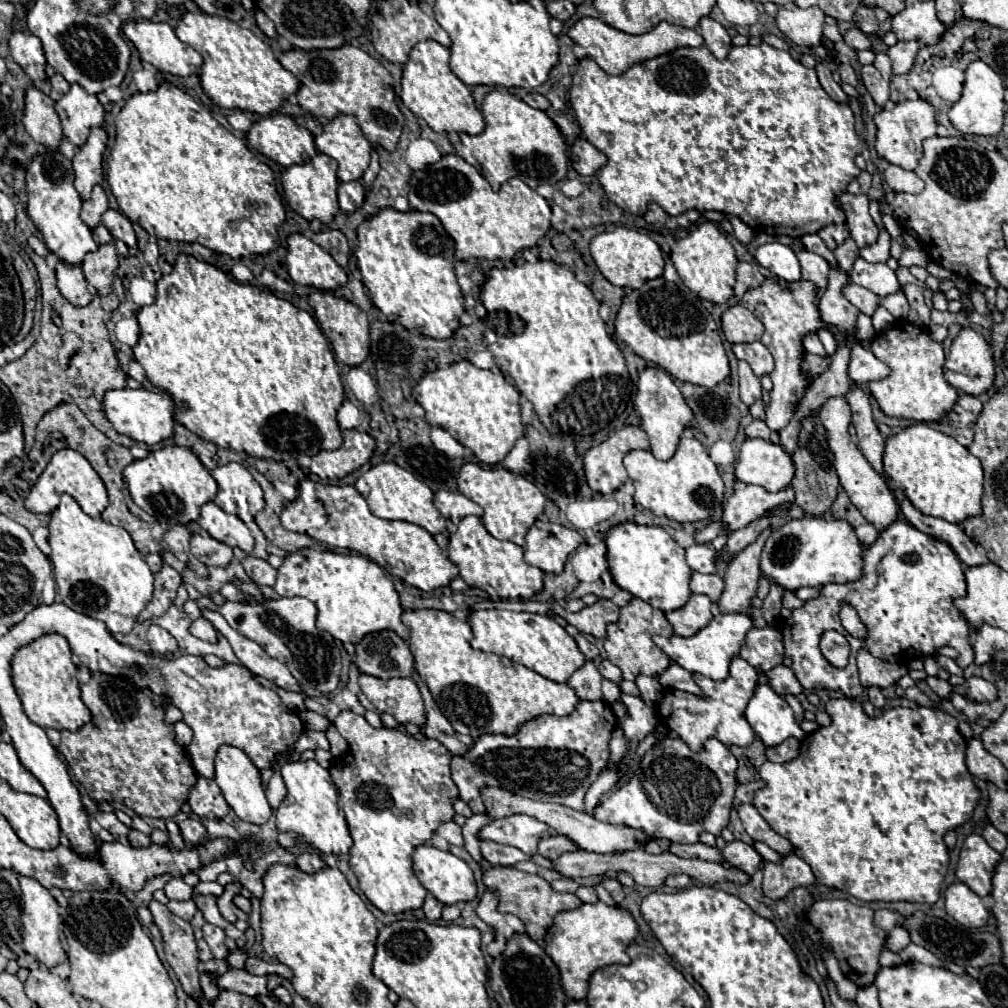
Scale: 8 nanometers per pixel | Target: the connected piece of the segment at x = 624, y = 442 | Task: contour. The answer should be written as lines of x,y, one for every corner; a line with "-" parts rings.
625,426
605,442
593,446
583,456
583,470
591,490
611,494
629,478
623,466
623,456
631,450
649,450
649,438
639,426

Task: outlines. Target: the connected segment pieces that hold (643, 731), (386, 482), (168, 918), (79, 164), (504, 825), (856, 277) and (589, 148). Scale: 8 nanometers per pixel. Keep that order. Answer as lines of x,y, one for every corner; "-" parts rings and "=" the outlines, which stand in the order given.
621,694
621,702
627,706
627,718
621,720
621,728
629,740
629,754
625,756
623,762
627,762
633,756
635,746
655,730
657,724
657,716
655,710
649,708
641,698
629,696
629,694
=
381,462
381,464
373,466
369,472
365,472
363,476
357,478
355,488
369,504
369,510
379,518
413,522
413,524
425,528
429,534
439,534
445,530
445,518
433,506
431,488
425,482
417,480
405,468
397,466
395,462
=
151,900
149,910
153,914
153,922
159,926
163,934
169,966
179,978
185,994
191,996
193,1000
199,1000
203,992
199,986
199,970
197,970
199,958
191,924
175,916
167,906
163,906
157,900
=
93,128
89,140
75,154
73,172
75,172
75,188
83,200
89,200
95,184
103,182
103,152
105,152
107,134
103,128
=
523,814
493,820
479,834
479,838
515,846
529,854
535,854
537,840
541,840
541,836
555,836
555,832
547,824
541,824
539,820
533,820
531,816
523,816
=
857,258
853,264
851,282
875,292
877,296
889,296
901,290
897,274
887,264
869,264
863,258
=
577,138
571,146
571,162
581,176
593,176
607,164
607,156
585,138

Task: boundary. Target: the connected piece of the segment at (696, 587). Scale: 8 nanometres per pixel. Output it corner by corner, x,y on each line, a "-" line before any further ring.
695,572
691,576
689,588
691,588
693,594
705,594
713,604
717,604
719,598
721,598
721,592
723,592
723,580
717,574

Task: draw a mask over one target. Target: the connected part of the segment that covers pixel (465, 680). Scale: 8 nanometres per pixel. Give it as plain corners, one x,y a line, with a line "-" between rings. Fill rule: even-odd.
405,610
401,620
411,630
409,648
415,656
415,670
419,672
421,680
429,686
443,716
451,722
451,726
459,734
469,734
471,738
477,738
483,734
511,736
513,732
517,732
517,728
525,720
531,720
541,714
567,716
579,704
579,696
575,694
575,690
571,686
553,682
553,680
529,670
529,668
525,668
523,664
511,662
509,658
503,658
497,654
487,654
481,650
473,650
469,644
473,640
471,626
465,620
459,620
445,610

